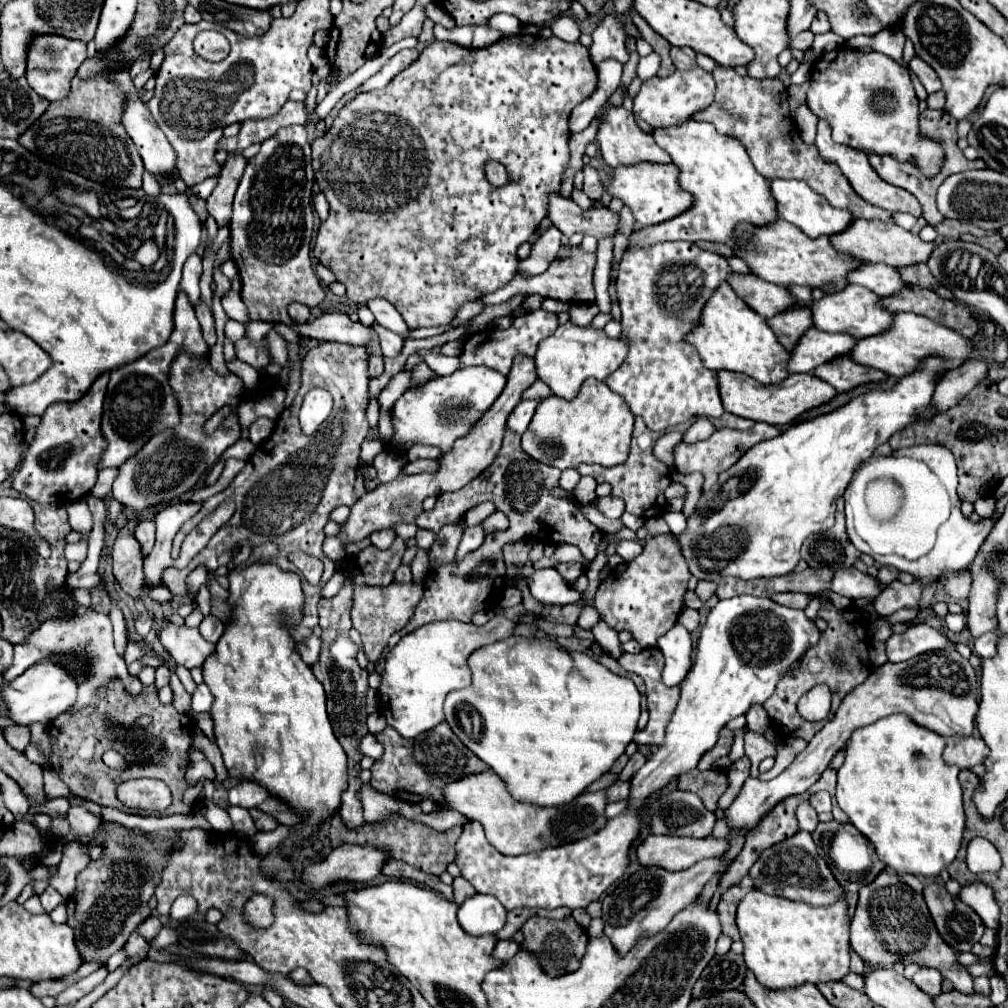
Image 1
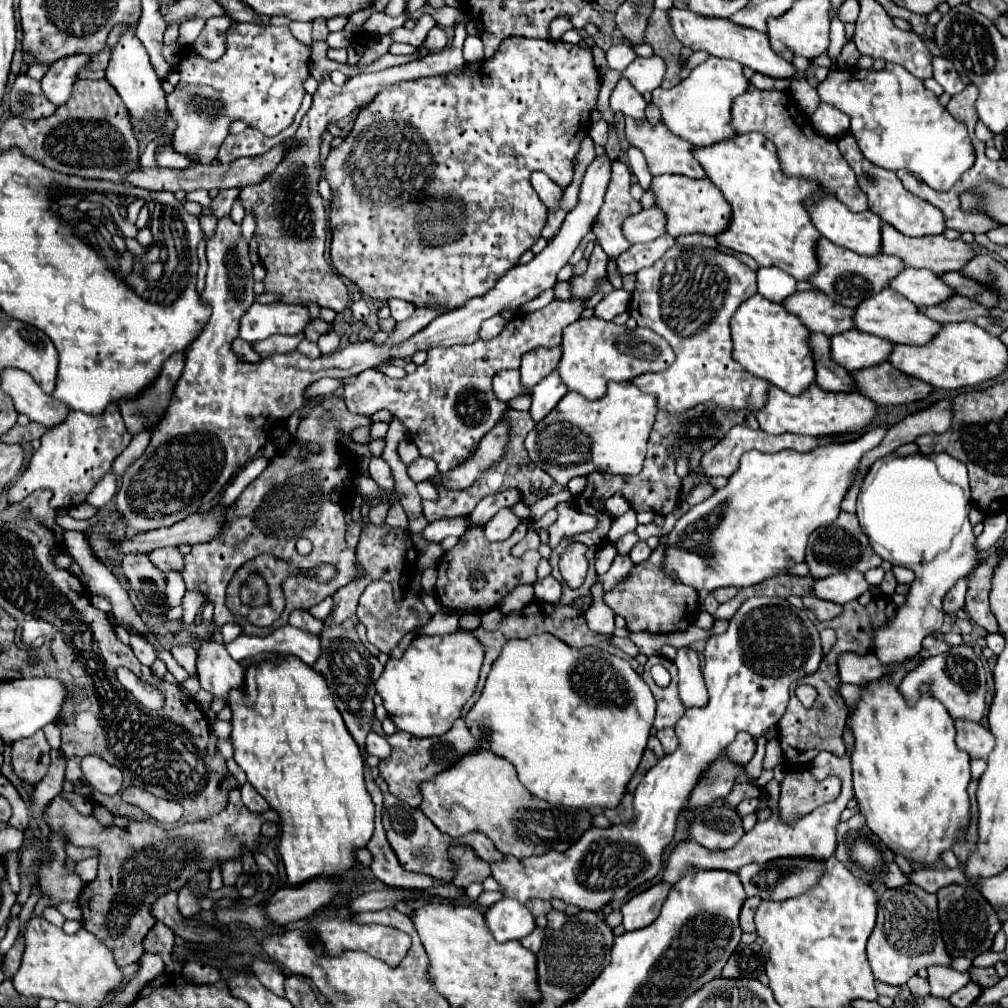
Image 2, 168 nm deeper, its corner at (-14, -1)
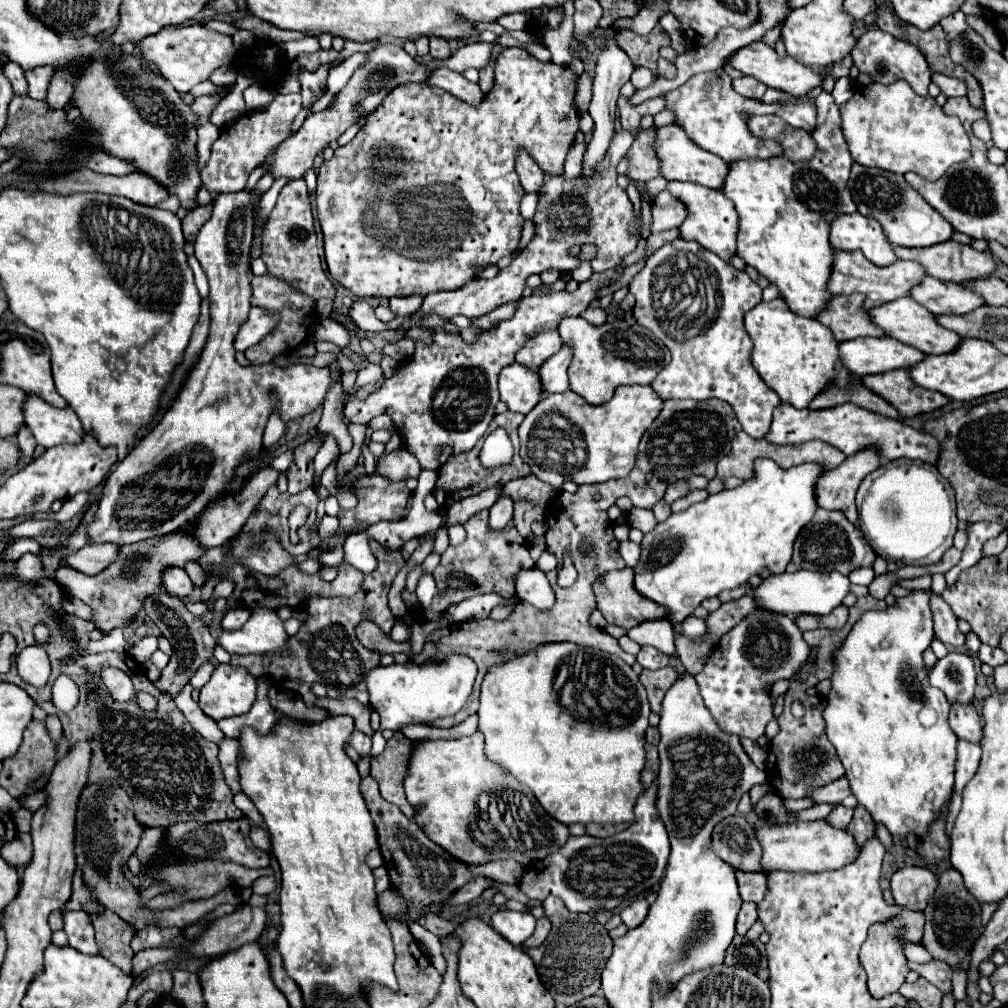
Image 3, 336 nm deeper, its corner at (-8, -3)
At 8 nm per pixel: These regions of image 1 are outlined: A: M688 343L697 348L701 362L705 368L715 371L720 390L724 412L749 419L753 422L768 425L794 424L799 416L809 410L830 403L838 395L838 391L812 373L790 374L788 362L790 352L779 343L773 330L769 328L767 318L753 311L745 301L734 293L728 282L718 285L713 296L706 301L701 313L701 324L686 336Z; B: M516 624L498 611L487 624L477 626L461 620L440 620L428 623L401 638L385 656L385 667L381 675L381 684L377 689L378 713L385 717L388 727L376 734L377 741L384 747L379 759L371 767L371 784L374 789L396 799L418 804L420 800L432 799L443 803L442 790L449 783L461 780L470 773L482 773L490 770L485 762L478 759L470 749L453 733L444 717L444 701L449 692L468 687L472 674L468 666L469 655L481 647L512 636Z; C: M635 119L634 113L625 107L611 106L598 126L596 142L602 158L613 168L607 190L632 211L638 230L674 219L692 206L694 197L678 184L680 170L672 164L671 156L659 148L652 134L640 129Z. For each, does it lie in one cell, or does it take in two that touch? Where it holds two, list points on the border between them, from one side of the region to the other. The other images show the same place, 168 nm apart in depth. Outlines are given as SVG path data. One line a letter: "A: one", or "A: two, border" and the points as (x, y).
A: two, border (715, 371), (741, 372), (765, 384), (780, 382), (790, 376)
B: two, border (443, 721), (412, 738), (406, 738), (392, 726), (388, 726)
C: two, border (671, 164), (644, 161), (629, 165), (618, 165), (613, 169)

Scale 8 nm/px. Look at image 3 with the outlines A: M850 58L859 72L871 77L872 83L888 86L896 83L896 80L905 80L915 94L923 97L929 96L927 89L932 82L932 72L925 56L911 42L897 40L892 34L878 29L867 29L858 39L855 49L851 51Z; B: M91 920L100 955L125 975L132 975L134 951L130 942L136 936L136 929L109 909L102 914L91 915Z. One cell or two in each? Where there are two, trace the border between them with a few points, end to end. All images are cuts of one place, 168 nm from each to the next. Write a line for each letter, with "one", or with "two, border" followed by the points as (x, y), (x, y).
A: one
B: one

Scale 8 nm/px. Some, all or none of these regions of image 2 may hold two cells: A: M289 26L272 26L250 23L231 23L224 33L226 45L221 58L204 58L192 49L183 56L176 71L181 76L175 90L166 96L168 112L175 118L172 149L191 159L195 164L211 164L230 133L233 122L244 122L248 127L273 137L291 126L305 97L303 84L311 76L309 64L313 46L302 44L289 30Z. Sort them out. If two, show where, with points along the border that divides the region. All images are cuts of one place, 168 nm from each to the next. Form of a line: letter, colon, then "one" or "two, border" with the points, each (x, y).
A: one

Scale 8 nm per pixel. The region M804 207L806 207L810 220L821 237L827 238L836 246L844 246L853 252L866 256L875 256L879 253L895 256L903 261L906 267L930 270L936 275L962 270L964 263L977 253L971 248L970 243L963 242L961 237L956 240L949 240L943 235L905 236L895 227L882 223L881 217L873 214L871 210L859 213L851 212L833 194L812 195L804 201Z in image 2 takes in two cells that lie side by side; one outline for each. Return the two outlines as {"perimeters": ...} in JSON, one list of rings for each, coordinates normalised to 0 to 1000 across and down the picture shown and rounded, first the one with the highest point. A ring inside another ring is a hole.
{"perimeters":[[[[826,192],[806,193],[798,199],[798,205],[804,218],[813,229],[814,235],[826,240],[829,244],[837,244],[846,250],[859,254],[868,254],[874,251],[874,215],[866,212],[864,208],[847,211]]],[[[875,221],[874,251],[892,256],[899,265],[919,267],[929,273],[934,273],[954,268],[956,261],[969,250],[963,246],[962,241],[955,240],[953,235],[948,238],[941,238],[936,233],[902,235],[889,228],[888,225]]]]}

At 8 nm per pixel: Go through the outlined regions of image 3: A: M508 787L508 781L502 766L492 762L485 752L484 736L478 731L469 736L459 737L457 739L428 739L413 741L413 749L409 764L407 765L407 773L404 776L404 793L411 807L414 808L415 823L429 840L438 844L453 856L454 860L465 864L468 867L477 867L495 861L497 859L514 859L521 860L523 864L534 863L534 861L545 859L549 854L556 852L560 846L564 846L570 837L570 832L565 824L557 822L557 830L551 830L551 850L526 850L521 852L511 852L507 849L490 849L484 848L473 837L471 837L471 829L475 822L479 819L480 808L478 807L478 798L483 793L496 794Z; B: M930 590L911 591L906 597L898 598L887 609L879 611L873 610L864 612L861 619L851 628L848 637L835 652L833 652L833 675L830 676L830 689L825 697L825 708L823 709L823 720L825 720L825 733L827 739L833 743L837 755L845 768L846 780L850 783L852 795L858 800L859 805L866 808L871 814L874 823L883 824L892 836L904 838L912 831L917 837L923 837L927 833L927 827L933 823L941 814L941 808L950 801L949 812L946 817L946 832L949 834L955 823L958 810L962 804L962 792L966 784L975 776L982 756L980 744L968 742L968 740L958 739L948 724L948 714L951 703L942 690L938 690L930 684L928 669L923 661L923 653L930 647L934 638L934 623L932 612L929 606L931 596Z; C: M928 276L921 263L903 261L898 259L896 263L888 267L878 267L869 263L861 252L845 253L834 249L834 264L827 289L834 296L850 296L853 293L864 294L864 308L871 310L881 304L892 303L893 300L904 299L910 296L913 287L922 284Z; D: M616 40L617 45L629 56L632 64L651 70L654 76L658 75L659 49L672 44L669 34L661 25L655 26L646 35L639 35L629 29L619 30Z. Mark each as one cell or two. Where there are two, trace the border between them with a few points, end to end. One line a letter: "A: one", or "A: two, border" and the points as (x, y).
A: one
B: two, border (958, 739), (956, 741), (953, 791), (950, 800)
C: one
D: one

